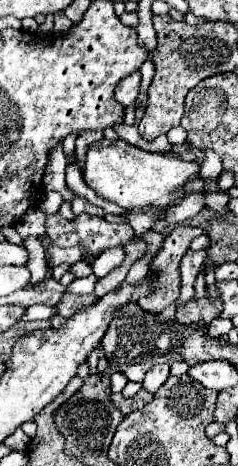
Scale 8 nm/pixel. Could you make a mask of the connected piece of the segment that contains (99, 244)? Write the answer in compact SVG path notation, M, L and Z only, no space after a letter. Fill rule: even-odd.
M59 215L47 217L47 233L57 247L85 245L85 253L125 245L135 233L129 223L115 225L95 215L79 215L75 221L63 221Z

